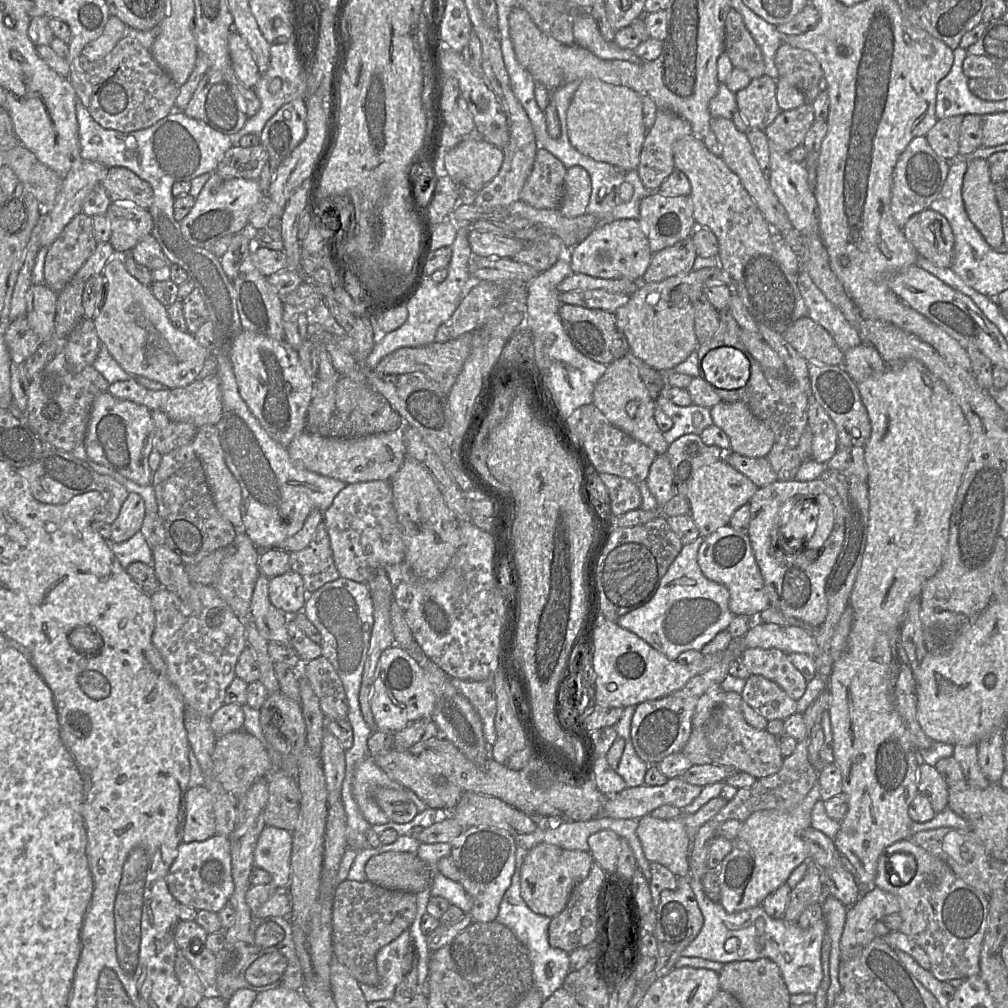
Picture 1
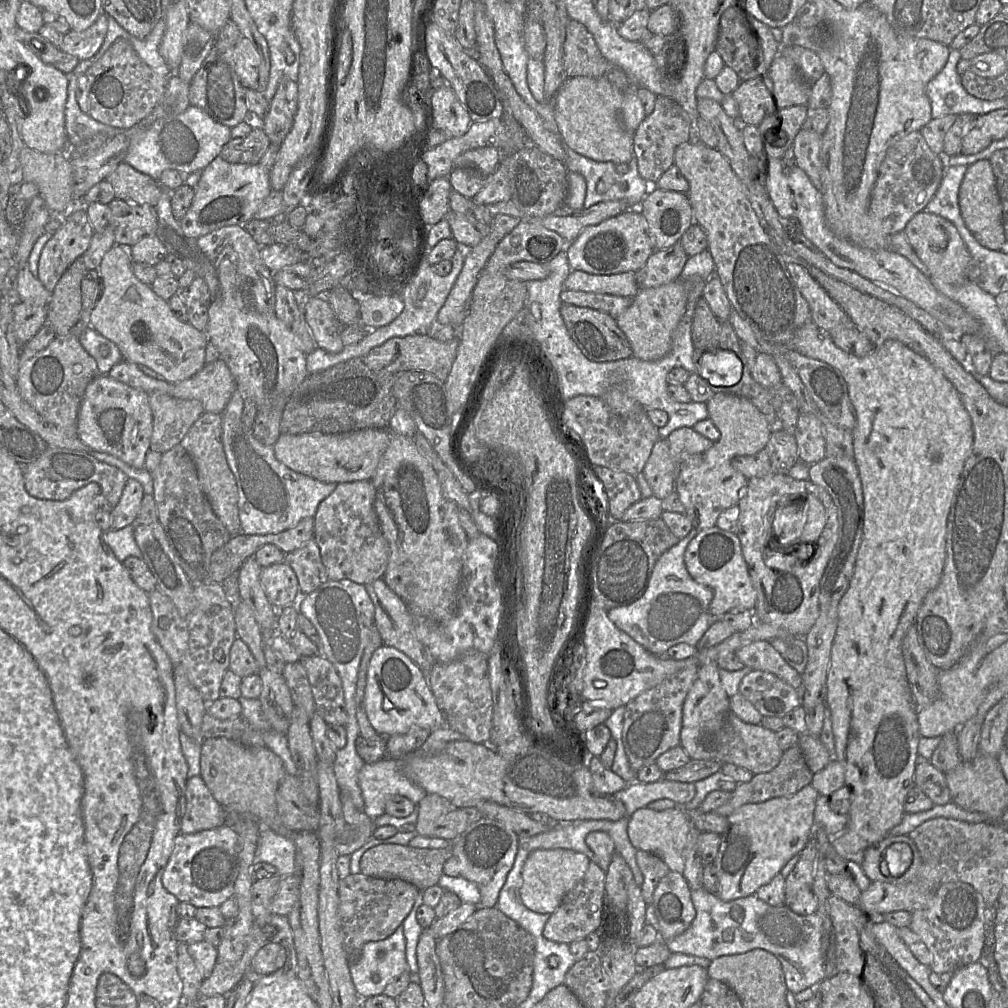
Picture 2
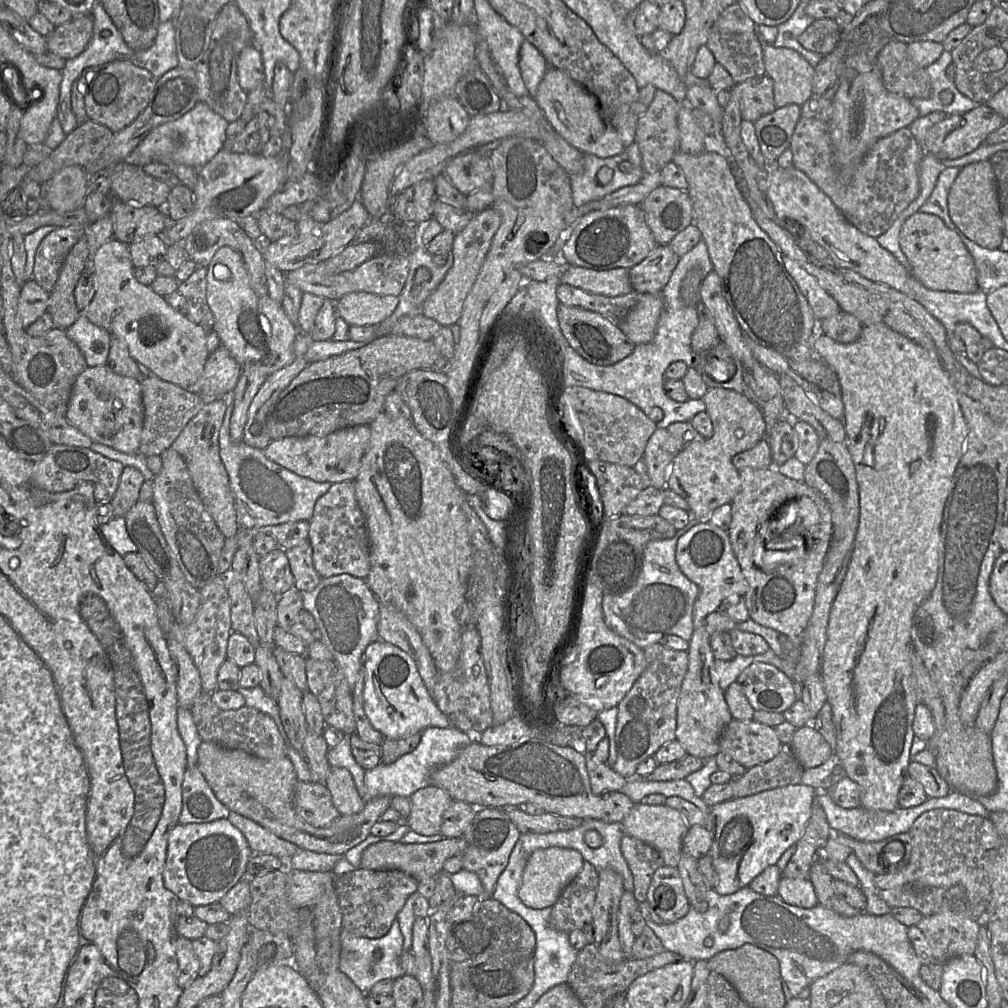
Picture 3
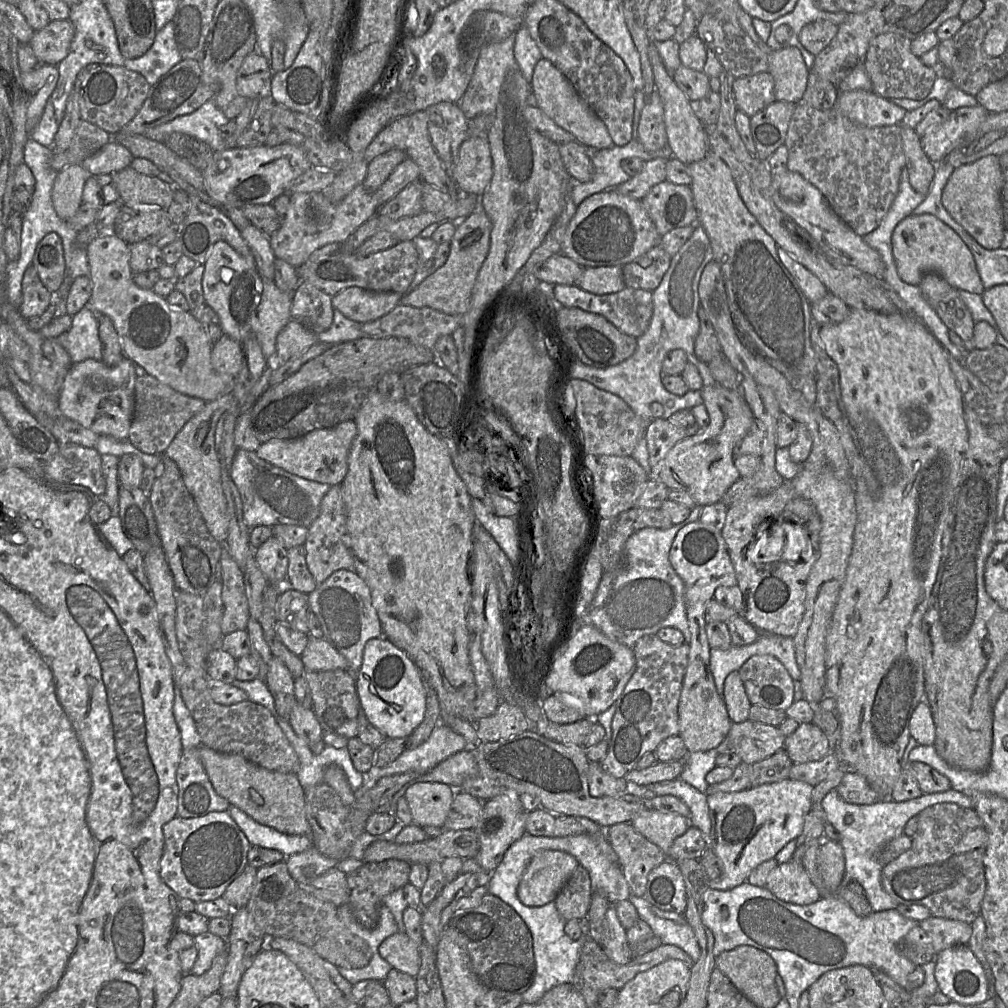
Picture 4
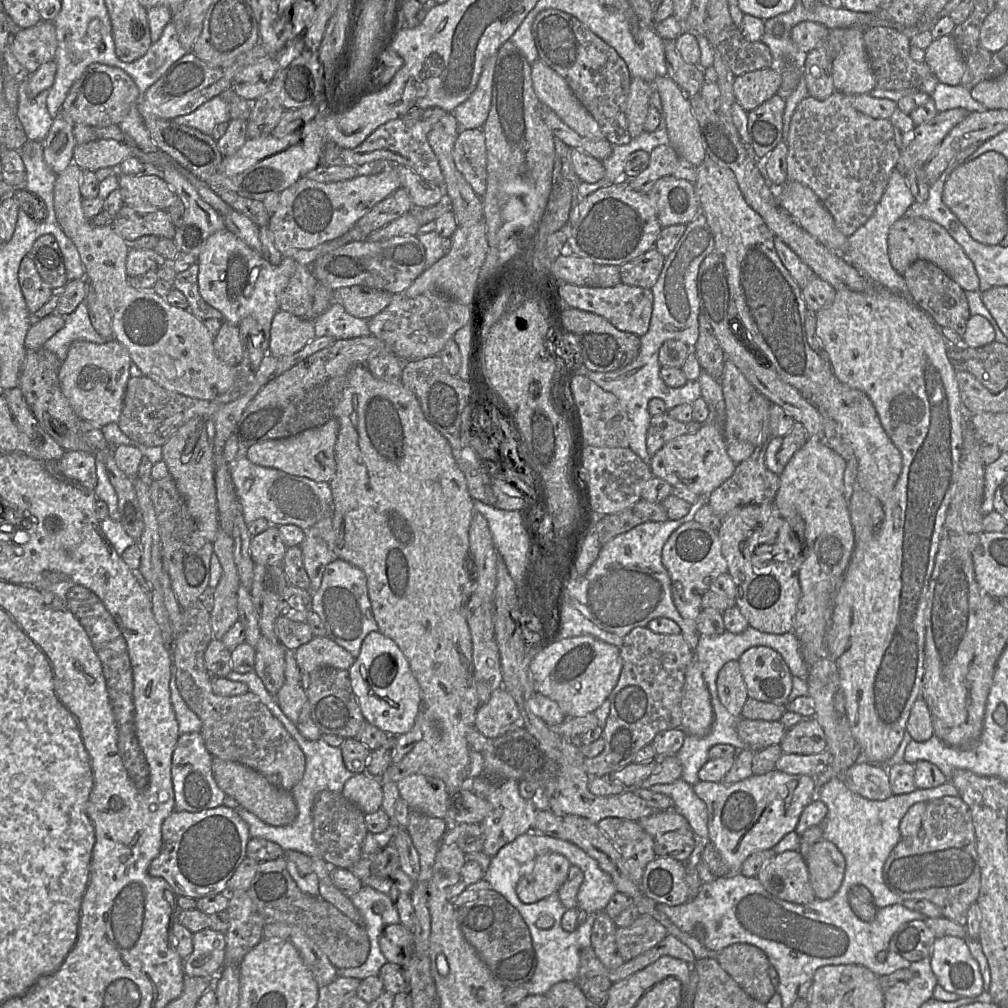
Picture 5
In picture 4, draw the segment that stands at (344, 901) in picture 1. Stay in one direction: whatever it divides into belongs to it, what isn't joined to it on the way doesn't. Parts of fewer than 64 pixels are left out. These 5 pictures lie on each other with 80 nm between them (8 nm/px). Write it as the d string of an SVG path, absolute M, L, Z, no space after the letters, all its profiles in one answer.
M397 859L364 863L358 869L348 873L349 904L357 922L366 929L376 928L380 918L380 910L384 904L384 898L393 891L403 888L410 882L409 873L410 865Z

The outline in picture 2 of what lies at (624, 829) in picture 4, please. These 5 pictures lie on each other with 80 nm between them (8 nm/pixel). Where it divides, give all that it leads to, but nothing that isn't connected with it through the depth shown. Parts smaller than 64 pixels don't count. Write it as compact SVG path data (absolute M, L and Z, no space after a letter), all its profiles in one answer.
M637 850L636 862L643 875L642 896L647 905L652 905L655 888L670 869L660 857L642 850Z

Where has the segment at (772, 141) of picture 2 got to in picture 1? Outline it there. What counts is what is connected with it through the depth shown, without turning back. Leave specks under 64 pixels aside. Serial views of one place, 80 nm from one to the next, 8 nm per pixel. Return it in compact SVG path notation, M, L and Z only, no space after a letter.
M809 103L792 110L781 111L764 130L770 150L789 153L802 145L814 120L814 111Z

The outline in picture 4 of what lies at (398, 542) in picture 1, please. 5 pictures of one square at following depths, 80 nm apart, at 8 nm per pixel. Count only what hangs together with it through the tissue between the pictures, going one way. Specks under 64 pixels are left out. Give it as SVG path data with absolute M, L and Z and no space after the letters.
M340 485L331 486L323 497L318 517L308 528L304 543L306 562L317 586L323 583L333 572L340 569L355 571L354 560L349 549L346 528L346 512Z

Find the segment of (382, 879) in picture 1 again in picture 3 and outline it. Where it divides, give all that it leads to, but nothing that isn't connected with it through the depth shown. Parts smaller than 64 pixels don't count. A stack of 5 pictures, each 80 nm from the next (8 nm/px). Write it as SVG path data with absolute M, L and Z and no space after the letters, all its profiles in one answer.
M463 836L445 838L437 842L423 844L406 844L401 842L381 841L368 846L362 853L360 867L370 870L400 870L416 880L423 876L436 877L443 871L443 865L448 858L461 856L466 848Z

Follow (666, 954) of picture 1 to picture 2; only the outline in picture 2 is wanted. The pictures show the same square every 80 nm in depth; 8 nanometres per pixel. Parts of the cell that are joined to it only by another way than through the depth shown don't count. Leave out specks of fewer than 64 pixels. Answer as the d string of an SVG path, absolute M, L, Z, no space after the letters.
M669 871L657 884L652 905L657 916L659 939L668 941L680 934L696 916L691 889L681 873Z

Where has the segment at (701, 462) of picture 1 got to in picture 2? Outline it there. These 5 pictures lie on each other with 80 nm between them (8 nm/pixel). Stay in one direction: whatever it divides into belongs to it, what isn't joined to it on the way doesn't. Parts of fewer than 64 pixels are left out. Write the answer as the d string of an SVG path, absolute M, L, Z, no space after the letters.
M688 427L674 430L667 440L677 476L692 457L706 452L714 443Z

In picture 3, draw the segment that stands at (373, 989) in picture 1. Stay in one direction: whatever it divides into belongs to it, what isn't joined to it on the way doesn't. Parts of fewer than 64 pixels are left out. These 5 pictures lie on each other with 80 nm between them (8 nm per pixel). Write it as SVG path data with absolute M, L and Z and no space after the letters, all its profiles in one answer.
M395 920L389 932L381 938L360 937L343 928L340 941L339 970L346 974L365 995L368 995L376 982L383 979L395 980L405 975L400 965L400 956L404 950L404 938L398 921Z

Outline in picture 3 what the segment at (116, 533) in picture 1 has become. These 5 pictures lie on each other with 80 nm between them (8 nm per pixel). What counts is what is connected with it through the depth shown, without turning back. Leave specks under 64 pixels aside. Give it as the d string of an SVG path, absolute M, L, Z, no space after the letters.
M125 466L120 477L117 491L111 501L113 515L123 517L139 500L140 489L145 481L142 473L130 466Z

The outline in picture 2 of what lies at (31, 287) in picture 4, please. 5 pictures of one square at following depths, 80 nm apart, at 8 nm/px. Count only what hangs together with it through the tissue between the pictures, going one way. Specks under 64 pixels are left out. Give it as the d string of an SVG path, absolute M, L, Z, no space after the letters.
M19 301L12 307L12 312L14 332L23 346L46 323L48 306L33 306Z

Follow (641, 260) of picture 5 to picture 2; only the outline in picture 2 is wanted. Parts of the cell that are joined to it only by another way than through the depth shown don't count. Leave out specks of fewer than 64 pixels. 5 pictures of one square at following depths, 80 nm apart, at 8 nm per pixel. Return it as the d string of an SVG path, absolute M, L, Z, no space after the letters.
M679 242L666 249L654 250L645 265L635 272L639 290L659 287L678 279L688 258Z

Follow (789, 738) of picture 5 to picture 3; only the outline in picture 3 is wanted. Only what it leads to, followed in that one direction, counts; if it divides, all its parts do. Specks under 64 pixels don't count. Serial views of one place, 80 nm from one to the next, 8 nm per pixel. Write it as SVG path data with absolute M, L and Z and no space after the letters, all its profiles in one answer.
M809 725L796 729L788 747L804 769L820 766L832 754L825 738Z

